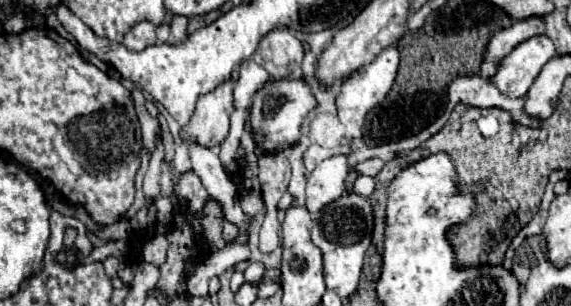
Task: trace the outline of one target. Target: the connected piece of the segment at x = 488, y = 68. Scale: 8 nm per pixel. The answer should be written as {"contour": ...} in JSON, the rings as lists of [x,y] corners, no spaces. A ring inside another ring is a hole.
{"contour":[[[527,18],[523,22],[515,22],[511,28],[497,32],[489,44],[487,44],[487,52],[481,64],[481,78],[485,82],[491,82],[491,78],[497,74],[497,70],[501,68],[503,60],[515,50],[517,44],[543,34],[545,30],[545,22],[543,18]]]}

